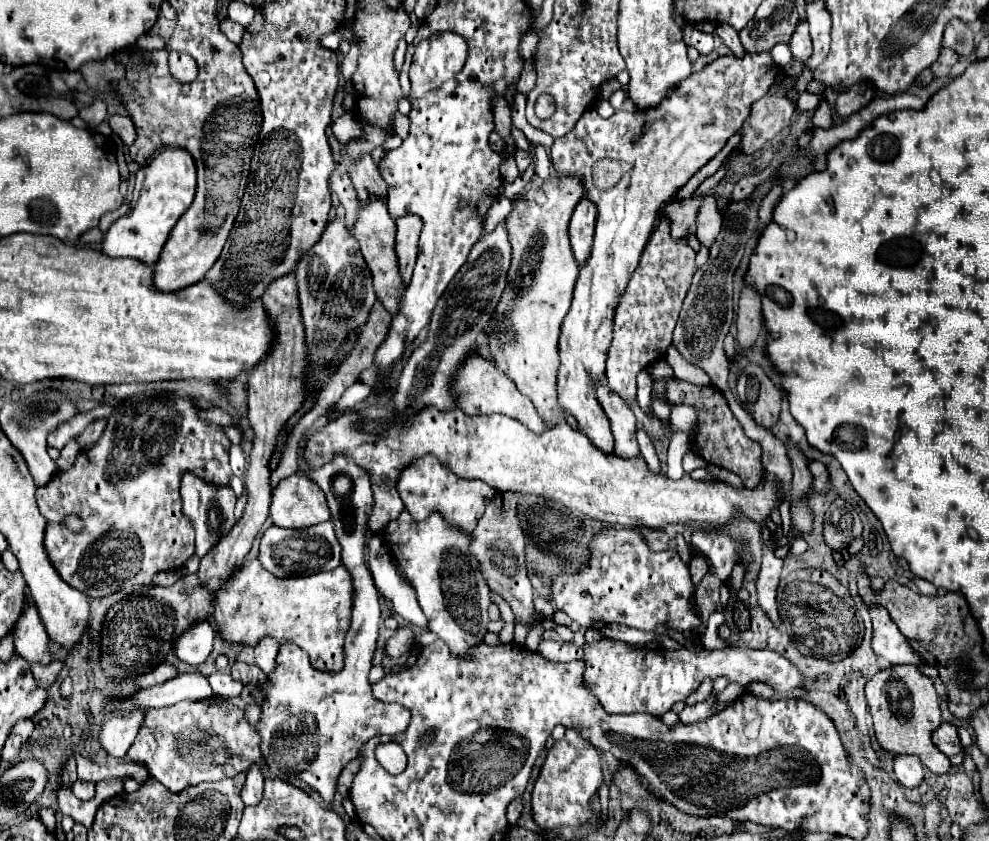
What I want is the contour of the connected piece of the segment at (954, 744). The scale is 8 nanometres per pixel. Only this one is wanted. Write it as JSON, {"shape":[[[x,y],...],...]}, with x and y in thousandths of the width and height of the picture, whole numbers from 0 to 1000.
{"shape":[[[952,860],[944,872],[942,872],[942,881],[944,886],[963,905],[963,910],[973,910],[975,905],[975,895],[973,895],[973,886],[967,872],[967,864],[963,860]]]}

